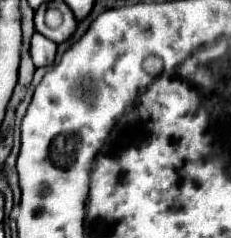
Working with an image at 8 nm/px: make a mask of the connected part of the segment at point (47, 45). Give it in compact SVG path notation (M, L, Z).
M35 33L31 39L31 47L29 47L29 55L31 55L31 61L35 63L35 67L51 65L55 59L55 49L57 49L57 45L51 39L43 37L41 33Z

